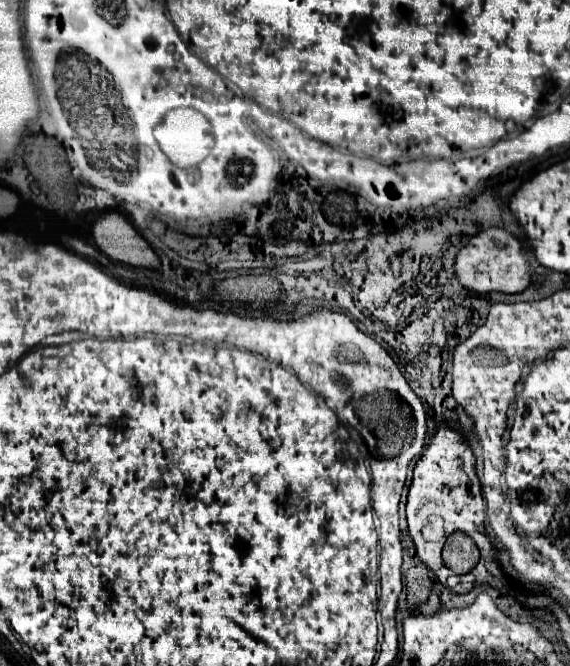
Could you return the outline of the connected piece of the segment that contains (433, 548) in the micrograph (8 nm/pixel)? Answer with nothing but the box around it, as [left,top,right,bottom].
[407,422,507,592]

